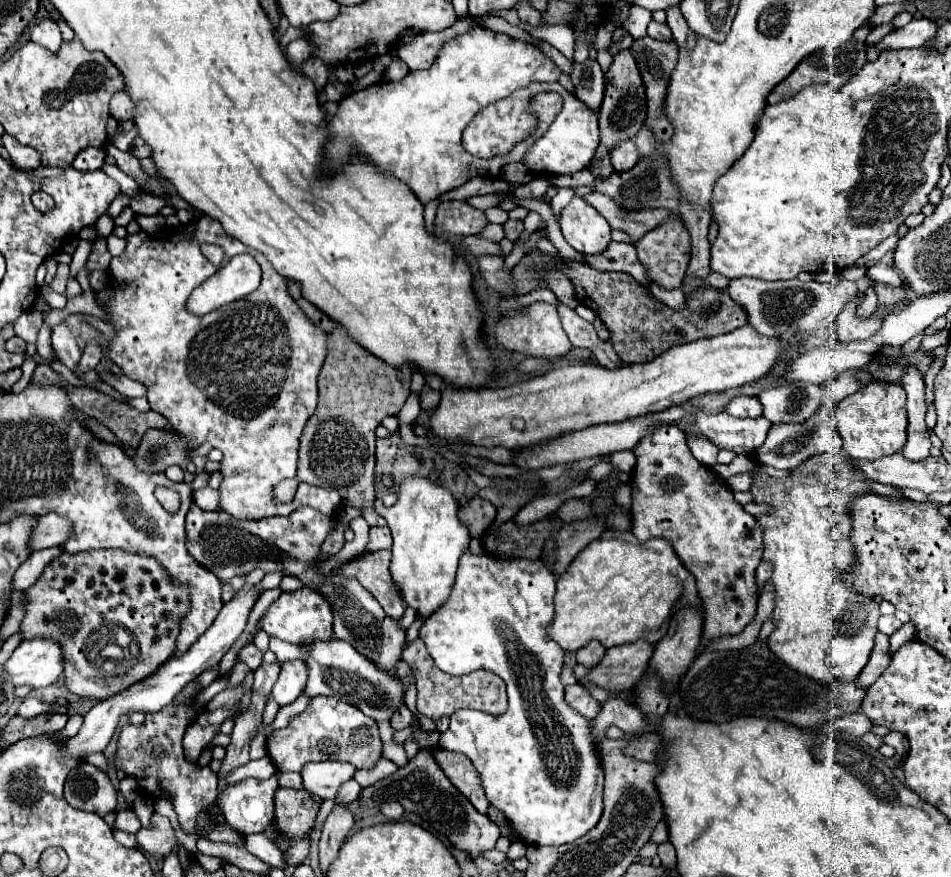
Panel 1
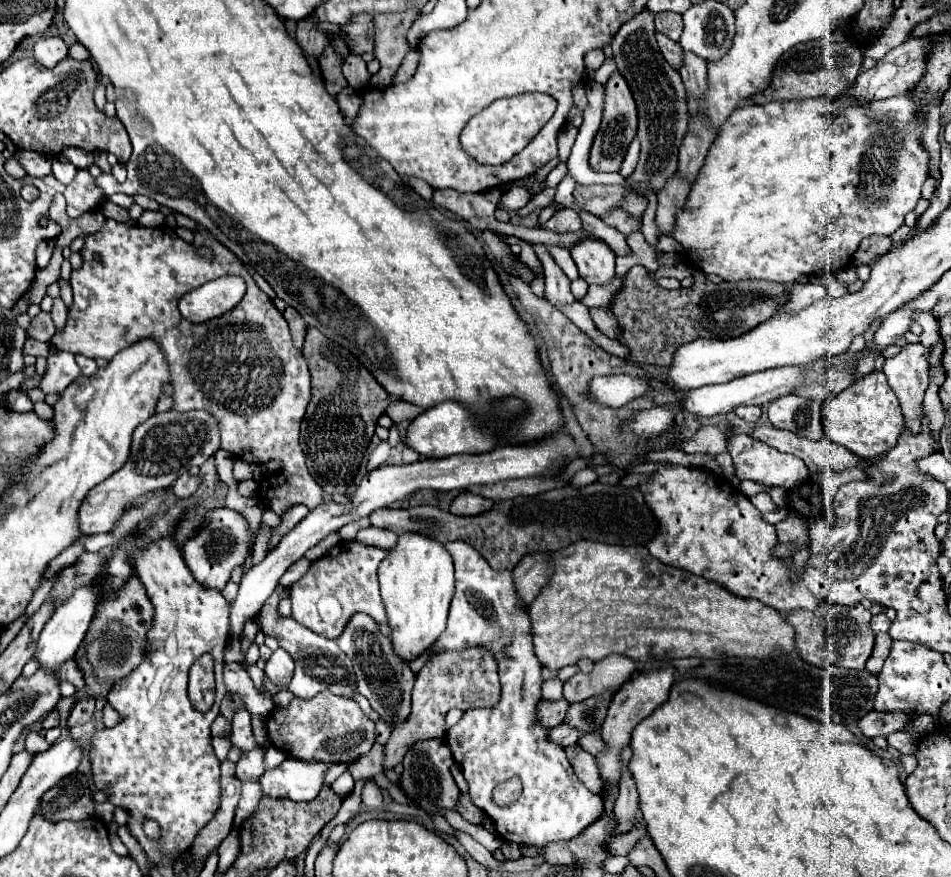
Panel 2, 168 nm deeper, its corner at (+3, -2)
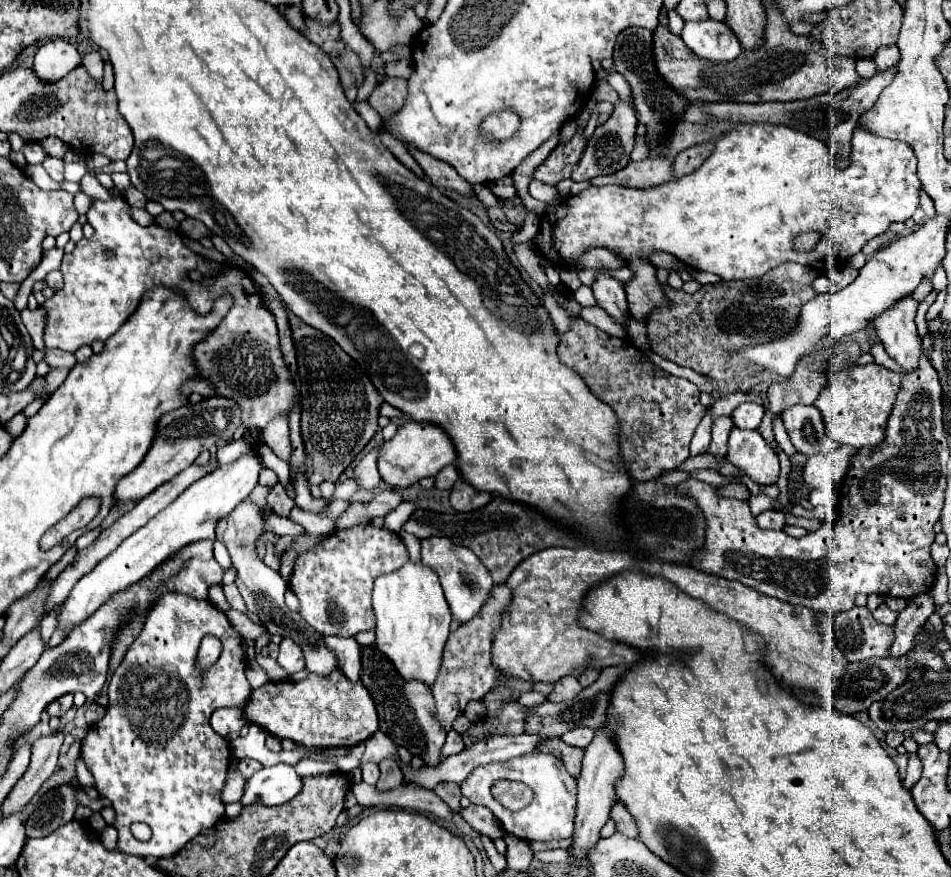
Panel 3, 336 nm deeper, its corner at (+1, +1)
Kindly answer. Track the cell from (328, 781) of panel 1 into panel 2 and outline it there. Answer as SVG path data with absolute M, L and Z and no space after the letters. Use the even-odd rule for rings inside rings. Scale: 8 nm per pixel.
M286 758L280 766L266 770L258 780L262 794L268 798L290 798L294 802L308 802L318 796L328 764L308 764Z

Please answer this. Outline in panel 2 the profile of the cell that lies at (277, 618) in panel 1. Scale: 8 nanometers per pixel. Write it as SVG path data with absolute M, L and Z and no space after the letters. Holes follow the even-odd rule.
M340 540L322 558L314 560L308 572L290 586L292 618L324 638L338 638L330 634L342 634L348 620L356 612L364 612L376 622L386 622L386 612L378 594L376 576L376 570L386 556L388 550L366 546L356 540Z

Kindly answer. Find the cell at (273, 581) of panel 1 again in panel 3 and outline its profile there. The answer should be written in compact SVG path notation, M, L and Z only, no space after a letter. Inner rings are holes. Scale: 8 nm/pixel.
M408 561L404 567L396 569L394 573L384 573L374 583L374 613L376 613L376 645L378 649L396 665L398 673L404 679L418 679L424 683L434 683L438 669L440 669L440 657L444 643L450 635L450 609L442 593L440 577L432 567L424 565L422 561Z

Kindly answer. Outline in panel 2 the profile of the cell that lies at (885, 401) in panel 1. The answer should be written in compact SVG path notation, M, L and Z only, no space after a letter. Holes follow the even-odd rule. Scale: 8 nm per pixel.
M870 372L822 404L824 434L860 458L876 458L896 446L904 426L900 402L882 372Z

